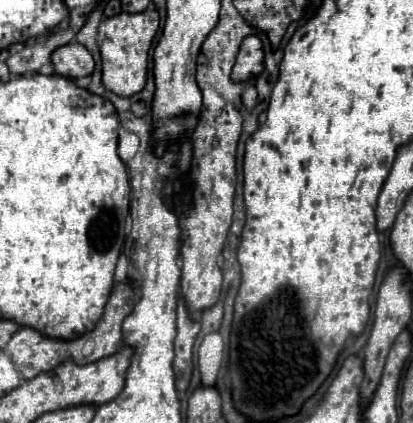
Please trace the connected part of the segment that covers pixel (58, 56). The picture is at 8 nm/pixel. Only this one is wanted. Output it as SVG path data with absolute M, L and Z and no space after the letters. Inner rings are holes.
M72 41L52 53L52 63L58 75L70 77L70 79L80 79L86 77L94 71L94 59L84 49L84 45Z

